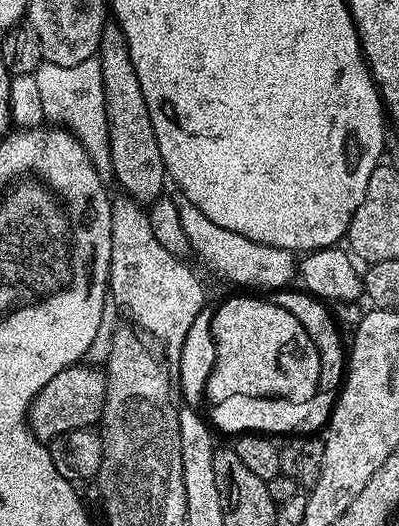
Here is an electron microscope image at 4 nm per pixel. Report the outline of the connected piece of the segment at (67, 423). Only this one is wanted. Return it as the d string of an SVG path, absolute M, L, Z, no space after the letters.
M97 365L70 366L64 372L52 376L52 380L48 380L48 384L44 384L44 388L30 402L30 430L41 442L49 444L62 434L93 427L101 419L105 399L106 376Z

